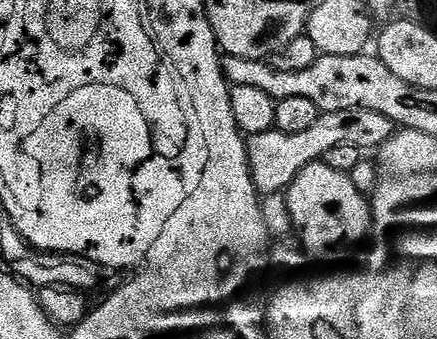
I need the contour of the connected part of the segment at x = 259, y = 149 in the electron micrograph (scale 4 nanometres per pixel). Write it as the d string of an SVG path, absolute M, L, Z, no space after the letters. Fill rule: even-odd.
M345 109L344 111L324 111L309 129L301 133L281 133L274 129L257 133L246 140L247 160L251 166L251 176L260 196L278 191L286 192L287 186L305 169L305 165L320 162L323 154L333 149L333 145L357 145L364 153L374 152L384 141L395 134L397 124L385 113L373 113L373 109Z

